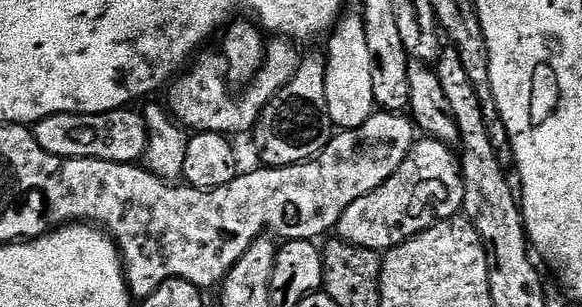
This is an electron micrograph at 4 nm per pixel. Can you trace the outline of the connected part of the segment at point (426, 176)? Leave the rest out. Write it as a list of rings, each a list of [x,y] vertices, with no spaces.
[[[426,136],[422,140],[410,146],[399,166],[378,187],[349,199],[341,207],[336,218],[336,234],[343,242],[385,252],[423,229],[429,210],[444,205],[453,194],[454,197],[461,195],[464,181],[458,175],[458,166],[451,153],[453,151],[432,137]]]

